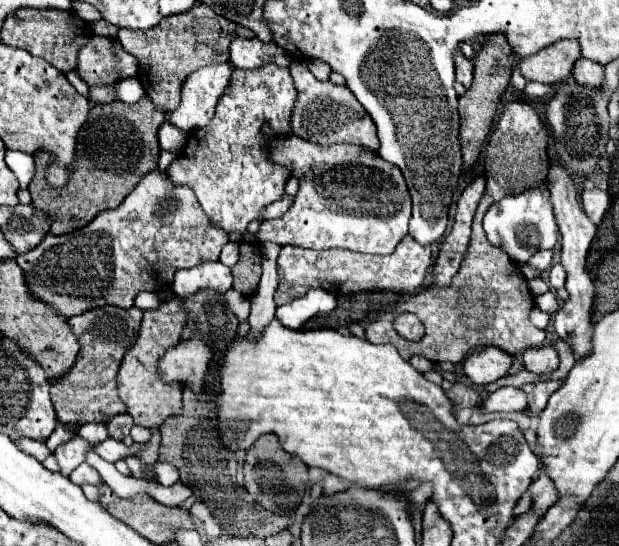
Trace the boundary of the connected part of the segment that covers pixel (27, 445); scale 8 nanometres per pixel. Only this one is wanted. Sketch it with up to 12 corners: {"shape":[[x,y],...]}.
{"shape":[[20,439],[16,447],[38,461],[50,455],[44,441]]}

